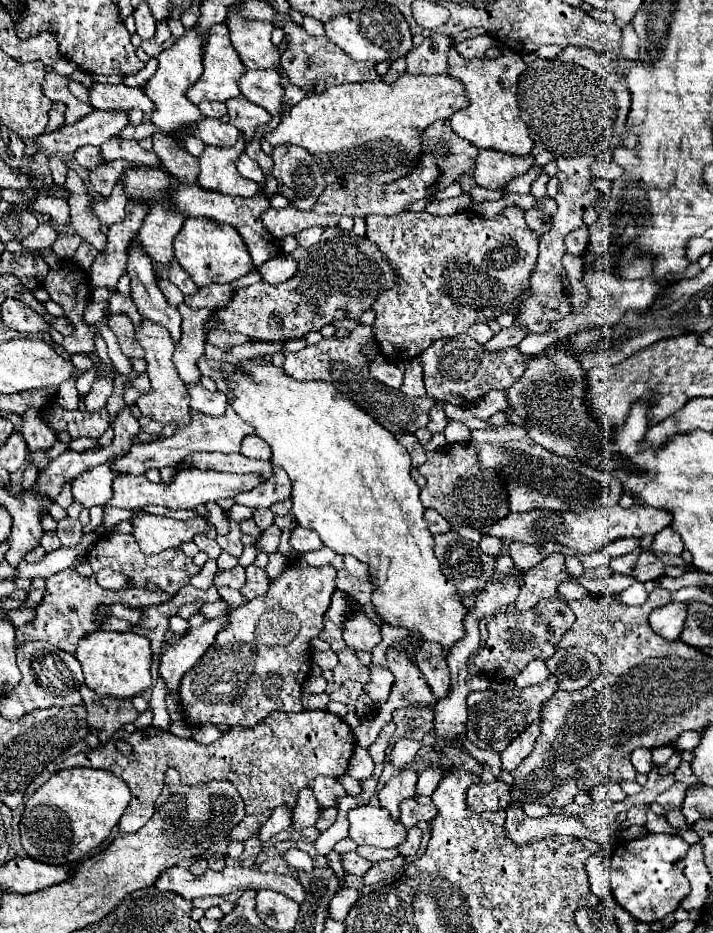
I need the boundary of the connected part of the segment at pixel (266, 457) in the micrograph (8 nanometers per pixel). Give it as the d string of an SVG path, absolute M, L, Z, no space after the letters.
M250 435L242 441L242 449L240 449L242 455L246 455L248 459L262 459L262 461L270 461L270 447L266 445L266 441L258 439L256 435Z

